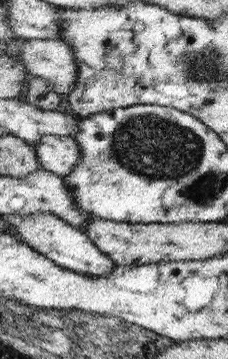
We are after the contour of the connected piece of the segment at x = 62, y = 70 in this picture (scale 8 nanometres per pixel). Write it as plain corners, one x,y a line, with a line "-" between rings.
25,39
19,41
19,56
32,77
45,78
57,93
73,90
80,76
80,62
71,44
57,39

